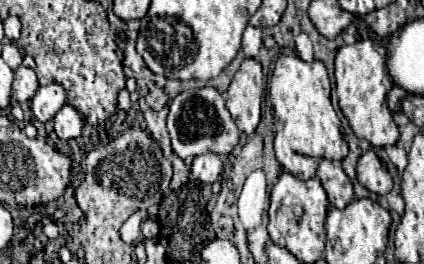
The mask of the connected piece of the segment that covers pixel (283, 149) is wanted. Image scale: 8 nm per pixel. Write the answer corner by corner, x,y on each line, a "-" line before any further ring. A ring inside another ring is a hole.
298,55
278,57
272,77
268,81
268,97
274,109
274,125
276,125
274,152
282,167
284,167
284,155
316,157
316,161
310,161
312,173
304,175
298,173
300,178
304,177
302,180
315,176
320,158
342,161
349,152
348,144
340,131
340,119
332,107
330,92
328,71
322,61
314,59
312,63
306,63

